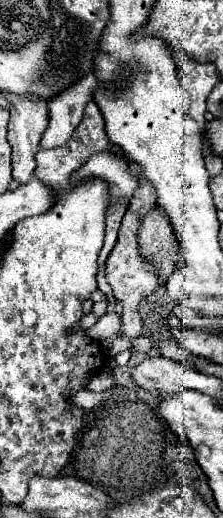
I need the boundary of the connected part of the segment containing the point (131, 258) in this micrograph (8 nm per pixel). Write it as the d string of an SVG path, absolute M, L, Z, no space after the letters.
M140 177L140 187L136 189L136 193L132 197L132 203L130 203L130 209L126 211L126 215L122 219L118 241L116 241L110 257L106 259L106 277L108 277L108 283L112 285L116 299L123 306L120 316L122 319L122 333L124 335L122 337L114 337L110 343L104 343L104 347L106 347L106 351L108 351L110 357L118 355L124 349L130 349L130 339L136 337L136 335L140 335L140 331L142 331L142 323L140 323L142 301L146 297L150 297L158 285L162 285L162 281L154 273L154 267L140 257L140 253L138 253L138 241L136 241L136 231L138 231L144 215L150 209L154 209L154 207L156 207L156 203L154 203L154 187L150 185L150 181L146 177Z

